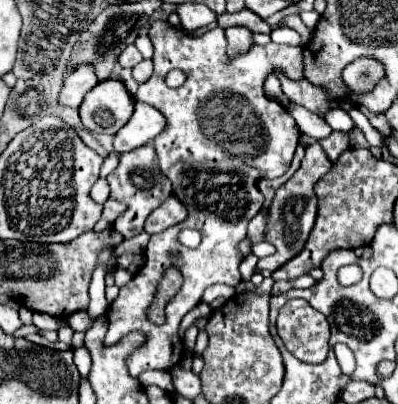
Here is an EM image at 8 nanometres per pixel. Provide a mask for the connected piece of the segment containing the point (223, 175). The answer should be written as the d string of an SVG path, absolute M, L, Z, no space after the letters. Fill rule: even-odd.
M152 22L150 40L154 44L154 74L148 82L140 84L136 100L154 106L166 118L166 128L154 138L158 164L162 174L170 178L174 196L190 210L182 224L150 236L144 266L136 272L134 280L120 288L118 298L106 312L106 346L118 344L130 332L142 332L146 336L146 342L126 358L128 372L134 378L144 370L168 370L176 366L184 356L178 338L182 316L200 304L208 286L236 286L242 280L236 246L246 236L248 222L262 210L264 196L258 190L258 182L262 178L282 176L298 146L298 126L282 104L264 94L262 84L274 68L282 68L292 80L304 78L302 47L270 42L266 46L252 46L248 54L230 60L226 56L224 30L218 26L200 36L184 36L168 22ZM172 68L180 68L188 76L184 86L176 90L164 84L164 76ZM182 228L194 228L204 234L196 250L176 242ZM168 266L182 270L184 284L166 306L166 324L156 326L148 322L146 308L152 304L158 280Z

